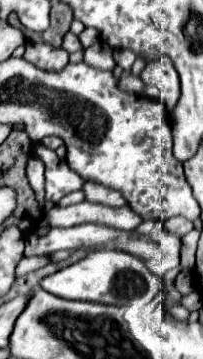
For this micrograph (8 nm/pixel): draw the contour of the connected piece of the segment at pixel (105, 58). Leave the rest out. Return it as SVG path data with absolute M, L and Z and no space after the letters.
M97 41L95 45L85 49L85 63L95 65L97 69L113 69L115 67L113 51L105 43Z

